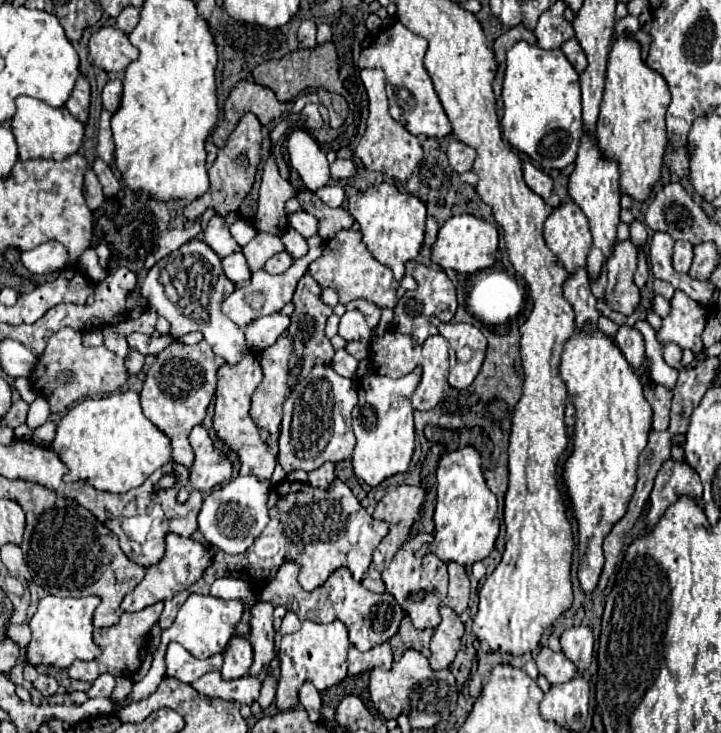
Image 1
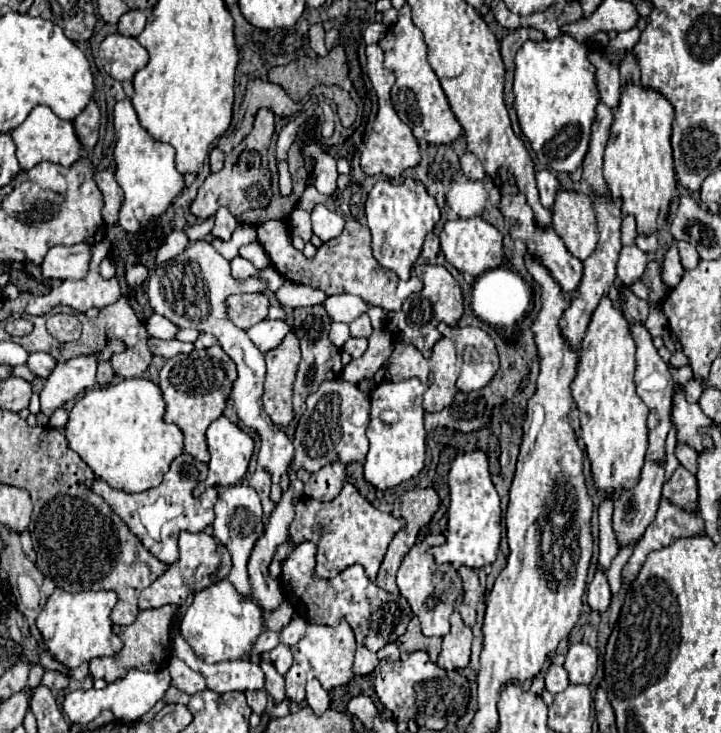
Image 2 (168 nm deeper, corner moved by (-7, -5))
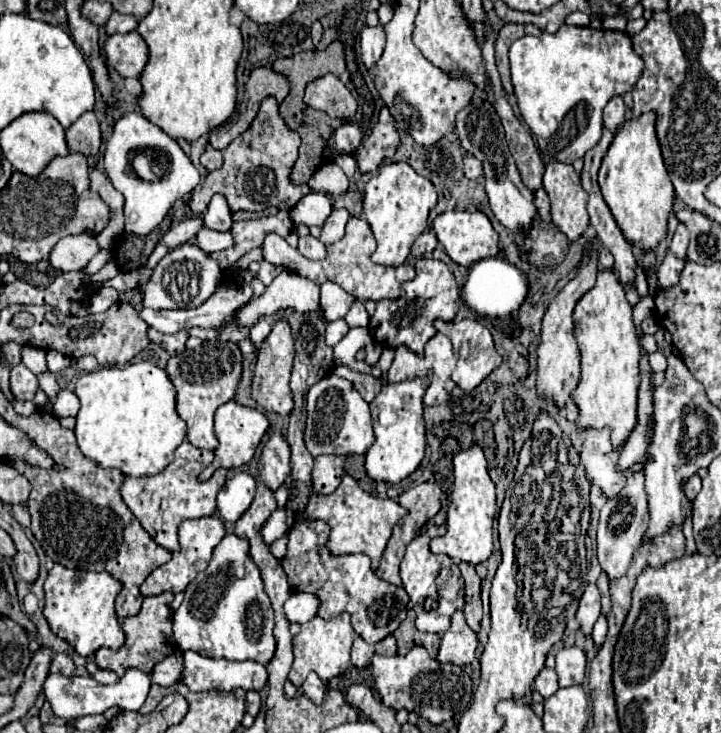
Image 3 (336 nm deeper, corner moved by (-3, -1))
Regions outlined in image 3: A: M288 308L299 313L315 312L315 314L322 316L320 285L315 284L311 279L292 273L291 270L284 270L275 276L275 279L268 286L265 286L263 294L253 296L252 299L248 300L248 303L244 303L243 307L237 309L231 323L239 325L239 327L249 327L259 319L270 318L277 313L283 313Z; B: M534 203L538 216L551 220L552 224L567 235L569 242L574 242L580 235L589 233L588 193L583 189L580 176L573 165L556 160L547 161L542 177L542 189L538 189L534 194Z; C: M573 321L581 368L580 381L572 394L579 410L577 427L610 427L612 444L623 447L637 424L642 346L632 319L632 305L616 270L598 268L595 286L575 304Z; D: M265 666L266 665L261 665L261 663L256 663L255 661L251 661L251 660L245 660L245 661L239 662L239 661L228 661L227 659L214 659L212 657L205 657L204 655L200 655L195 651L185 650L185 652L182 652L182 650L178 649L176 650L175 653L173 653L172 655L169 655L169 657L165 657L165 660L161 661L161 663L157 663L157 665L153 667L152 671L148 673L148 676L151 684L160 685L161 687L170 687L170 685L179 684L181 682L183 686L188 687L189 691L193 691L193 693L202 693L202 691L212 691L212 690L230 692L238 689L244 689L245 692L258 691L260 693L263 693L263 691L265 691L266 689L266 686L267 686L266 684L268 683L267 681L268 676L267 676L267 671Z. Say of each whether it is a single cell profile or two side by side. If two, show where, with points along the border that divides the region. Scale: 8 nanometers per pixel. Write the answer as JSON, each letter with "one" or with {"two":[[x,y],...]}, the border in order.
{"A":"one","B":{"two":[[542,188],[548,196],[549,217],[551,219]]},"C":"one","D":{"two":[[182,652],[182,670],[176,683]]}}

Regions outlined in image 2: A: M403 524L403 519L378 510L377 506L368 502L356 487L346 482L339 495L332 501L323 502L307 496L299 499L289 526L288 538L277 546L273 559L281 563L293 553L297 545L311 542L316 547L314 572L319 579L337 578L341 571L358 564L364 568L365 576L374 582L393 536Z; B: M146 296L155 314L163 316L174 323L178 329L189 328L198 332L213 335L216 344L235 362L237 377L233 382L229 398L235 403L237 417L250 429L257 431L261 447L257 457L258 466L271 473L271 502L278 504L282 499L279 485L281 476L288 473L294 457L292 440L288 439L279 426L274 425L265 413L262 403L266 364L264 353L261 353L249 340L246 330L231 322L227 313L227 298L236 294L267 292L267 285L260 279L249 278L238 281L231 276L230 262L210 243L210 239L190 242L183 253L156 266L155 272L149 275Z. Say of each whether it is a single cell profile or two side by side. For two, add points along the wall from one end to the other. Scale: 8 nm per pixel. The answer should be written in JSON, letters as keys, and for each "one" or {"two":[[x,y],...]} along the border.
{"A":"one","B":"one"}

